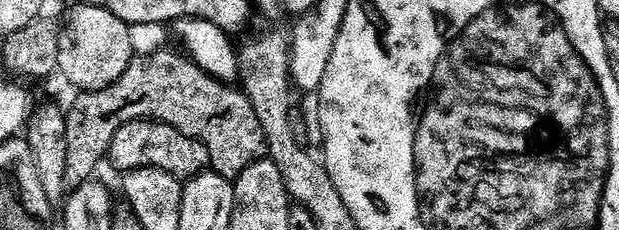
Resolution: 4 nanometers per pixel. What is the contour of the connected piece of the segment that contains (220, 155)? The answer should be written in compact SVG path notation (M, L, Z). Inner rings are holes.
M168 50L154 52L150 56L135 55L128 70L112 86L99 92L84 92L75 95L74 105L70 112L65 113L66 118L66 165L64 166L63 189L75 190L82 184L91 181L101 160L107 159L112 138L120 126L133 120L156 120L160 124L167 124L180 134L198 140L210 155L210 168L213 172L228 181L237 180L248 166L257 160L267 159L266 135L264 126L260 126L260 118L256 118L256 110L252 102L246 97L245 91L236 90L237 87L219 80L203 72L193 62L182 62L178 57L172 56Z

